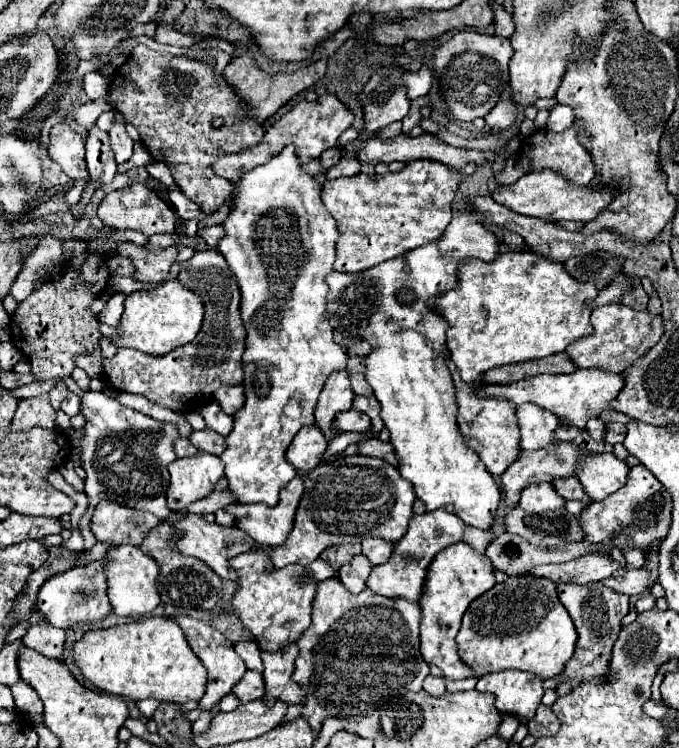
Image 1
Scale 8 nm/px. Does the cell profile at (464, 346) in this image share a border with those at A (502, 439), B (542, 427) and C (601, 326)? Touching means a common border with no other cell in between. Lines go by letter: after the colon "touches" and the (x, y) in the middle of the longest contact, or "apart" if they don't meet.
A: touches (459, 373)
B: apart
C: touches (583, 335)

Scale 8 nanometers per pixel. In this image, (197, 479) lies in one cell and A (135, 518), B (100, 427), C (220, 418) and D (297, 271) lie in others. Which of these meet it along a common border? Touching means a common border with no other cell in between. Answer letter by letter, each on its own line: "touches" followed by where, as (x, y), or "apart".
A: apart
B: touches (168, 485)
C: apart
D: touches (222, 465)

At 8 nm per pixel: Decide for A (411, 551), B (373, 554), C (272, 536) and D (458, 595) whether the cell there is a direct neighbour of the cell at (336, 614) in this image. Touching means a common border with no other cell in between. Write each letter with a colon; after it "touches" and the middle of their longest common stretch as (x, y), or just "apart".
A: touches (391, 597)
B: apart
C: apart
D: touches (419, 637)

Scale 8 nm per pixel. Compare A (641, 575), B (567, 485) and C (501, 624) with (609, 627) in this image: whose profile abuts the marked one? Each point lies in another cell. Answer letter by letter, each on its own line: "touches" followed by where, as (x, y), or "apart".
A: touches (612, 590)
B: apart
C: touches (574, 627)

